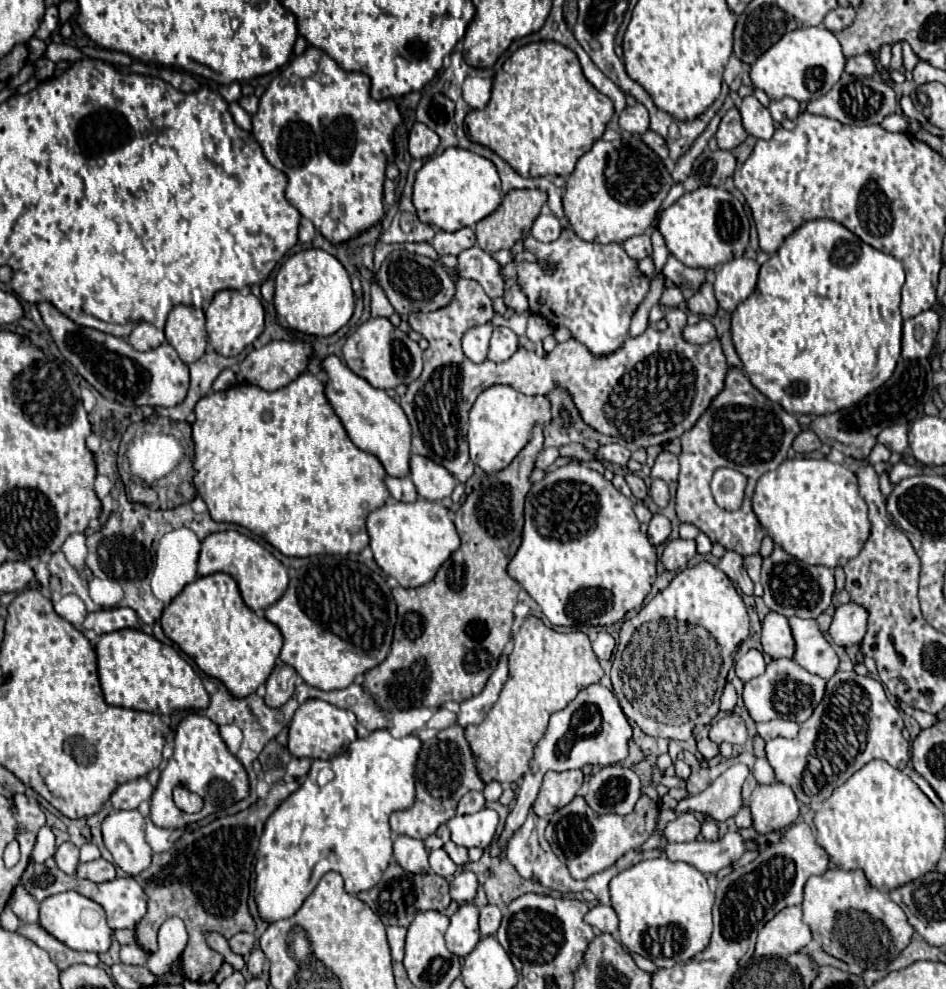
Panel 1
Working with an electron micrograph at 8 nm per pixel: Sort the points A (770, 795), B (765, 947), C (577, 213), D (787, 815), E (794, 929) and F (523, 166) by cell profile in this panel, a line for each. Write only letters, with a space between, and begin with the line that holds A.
A D
B E
C
F

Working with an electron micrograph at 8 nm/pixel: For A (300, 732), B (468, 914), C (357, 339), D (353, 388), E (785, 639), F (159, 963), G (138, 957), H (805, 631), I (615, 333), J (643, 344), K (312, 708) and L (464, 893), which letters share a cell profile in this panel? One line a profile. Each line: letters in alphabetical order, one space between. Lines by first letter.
A K
B
C
D
E
F
G
H
I
J
L

